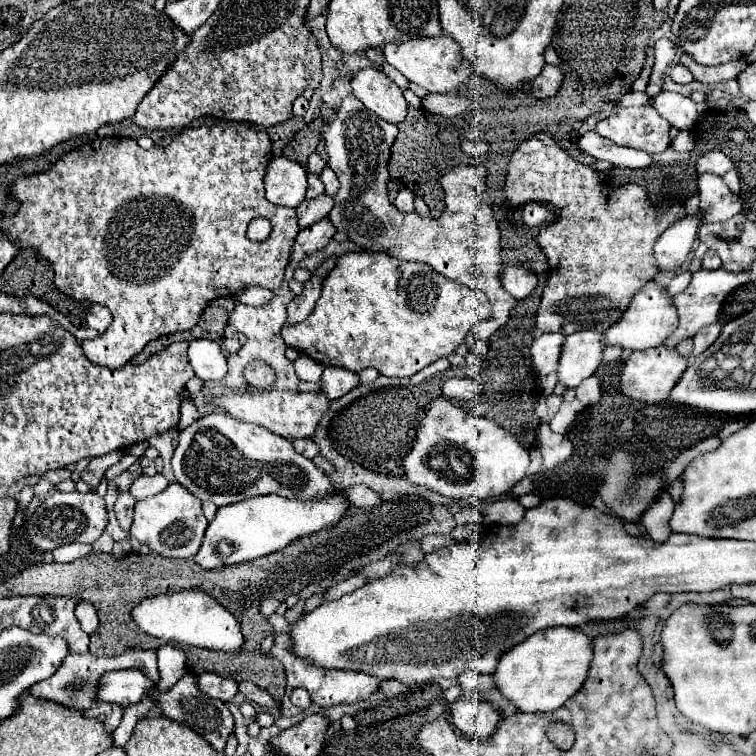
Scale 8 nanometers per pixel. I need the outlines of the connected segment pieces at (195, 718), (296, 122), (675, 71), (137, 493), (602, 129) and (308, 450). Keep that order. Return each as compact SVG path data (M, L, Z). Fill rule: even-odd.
M186 673L168 691L158 693L156 689L150 689L148 695L156 701L156 705L160 705L160 711L162 711L162 715L166 719L172 719L172 721L184 723L190 729L196 729L196 733L202 735L216 751L224 751L226 739L234 731L234 717L232 717L232 713L230 713L230 709L228 709L226 703L200 693L200 689L198 689L198 677L196 675Z
M294 117L292 121L284 121L282 125L274 125L274 127L260 127L260 131L266 131L272 139L272 153L274 155L282 155L282 149L284 145L288 145L288 141L292 141L294 133L302 129L302 119Z
M678 63L678 65L674 65L674 67L670 69L670 77L672 77L672 81L674 81L674 83L680 83L680 85L690 83L690 71L688 71L686 67L682 67L680 63Z
M156 473L154 477L138 477L132 485L130 485L130 493L138 499L146 499L146 497L152 497L156 493L162 493L164 487L168 487L170 481L162 475L162 473Z
M624 107L618 113L602 119L596 131L620 145L642 149L646 153L662 153L668 145L670 123L658 115L658 111L648 107Z
M292 439L292 445L294 445L294 449L298 451L298 453L302 453L304 457L308 457L308 459L314 459L316 455L320 455L318 451L318 445L314 443L314 441L310 441L310 439Z

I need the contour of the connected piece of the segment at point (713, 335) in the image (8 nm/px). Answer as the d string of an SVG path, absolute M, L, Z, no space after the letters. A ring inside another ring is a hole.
M712 323L712 325L706 325L702 327L696 335L694 335L694 351L692 355L700 355L704 353L718 337L720 337L720 331L722 331L722 325L720 323Z

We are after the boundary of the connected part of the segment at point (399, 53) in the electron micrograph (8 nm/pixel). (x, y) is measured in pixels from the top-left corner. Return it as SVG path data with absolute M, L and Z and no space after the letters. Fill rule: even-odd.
M440 35L440 37L418 37L418 39L410 39L406 43L388 43L382 47L384 59L394 65L408 81L424 87L428 93L450 93L450 91L458 91L460 85L468 83L474 77L474 69L470 65L468 59L462 57L460 53L460 45L448 37L448 35Z

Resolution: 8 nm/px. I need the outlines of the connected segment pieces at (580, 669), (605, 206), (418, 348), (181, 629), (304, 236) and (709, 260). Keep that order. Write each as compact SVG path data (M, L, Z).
M552 627L534 633L500 657L496 687L522 713L554 711L568 701L586 681L592 663L592 637L574 627Z
M536 133L522 141L510 157L508 175L506 175L506 207L510 215L508 221L514 221L514 211L524 203L538 201L550 203L556 207L556 219L540 227L534 241L544 251L550 267L548 285L544 287L540 309L536 315L536 327L544 333L576 333L580 329L608 329L620 321L624 311L630 305L630 299L638 289L658 275L658 263L654 259L654 243L668 225L686 217L686 209L680 201L654 203L650 193L640 185L622 185L612 187L606 177L596 169L582 165L570 157L560 145L550 137L550 133Z
M360 251L338 257L336 267L328 273L322 285L322 295L312 313L296 325L286 323L282 327L282 339L288 347L298 349L322 365L344 367L354 373L374 367L386 377L410 377L436 359L454 353L466 333L490 317L492 305L484 293L446 279L430 265L400 261L386 253Z
M192 591L192 593L168 593L160 597L150 597L148 601L142 601L132 611L134 621L140 625L140 629L148 635L166 639L166 641L178 641L184 645L196 645L212 650L224 650L227 653L241 652L244 638L239 622L235 616L208 593Z
M324 217L316 225L302 229L296 237L296 243L294 243L294 249L292 249L292 259L302 261L310 253L326 247L330 243L330 239L334 237L334 233L336 233L336 227L332 225L332 221L328 217Z
M710 249L702 259L702 267L706 270L716 270L722 267L722 261L716 251Z

